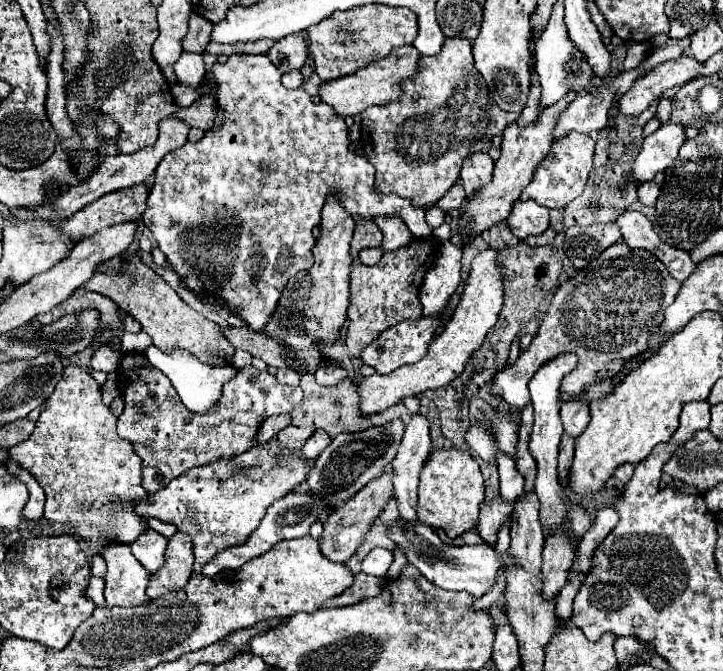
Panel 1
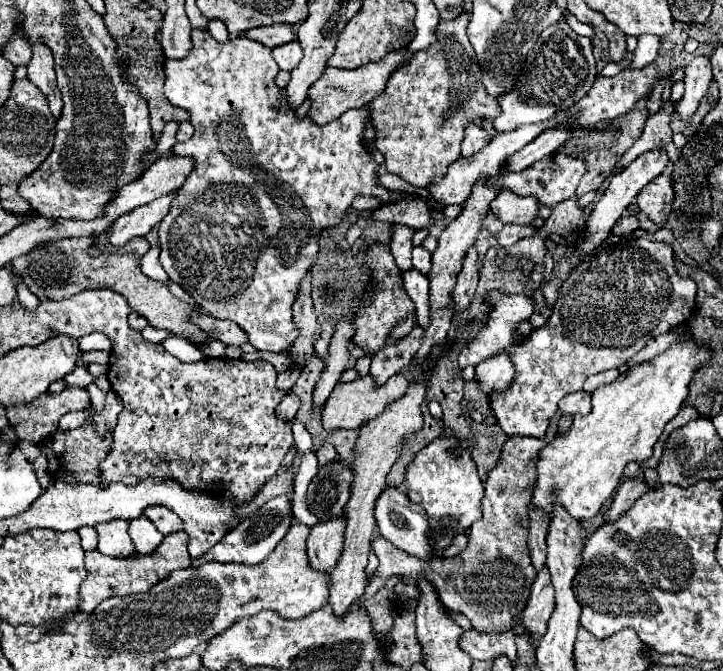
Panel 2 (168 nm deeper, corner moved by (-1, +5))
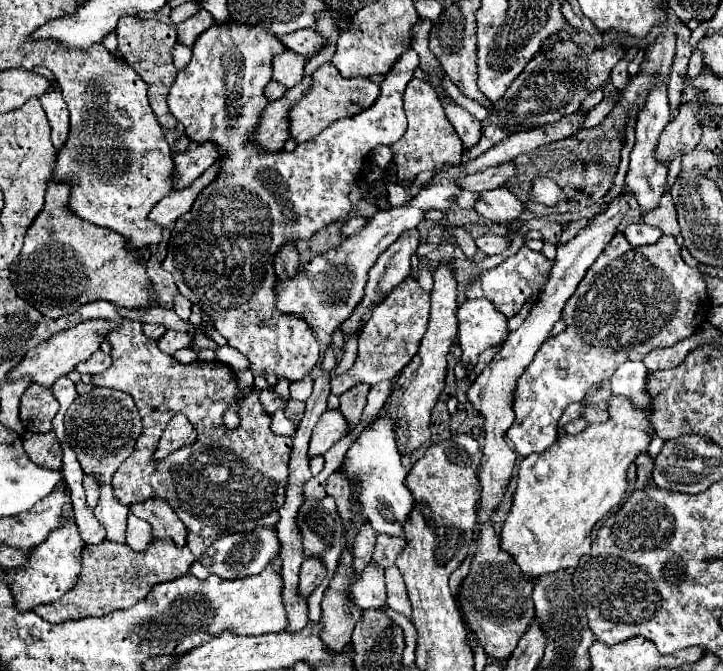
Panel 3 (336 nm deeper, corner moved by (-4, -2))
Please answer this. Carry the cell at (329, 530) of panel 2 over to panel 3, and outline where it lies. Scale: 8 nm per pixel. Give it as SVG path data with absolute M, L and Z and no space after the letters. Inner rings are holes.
M305 558L303 568L301 568L301 576L299 576L299 592L301 596L309 596L323 580L325 580L327 572L325 572L325 564L319 558Z

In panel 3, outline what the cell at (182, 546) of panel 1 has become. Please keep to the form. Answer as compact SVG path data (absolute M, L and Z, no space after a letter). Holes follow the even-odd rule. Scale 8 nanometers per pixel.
M171 538L155 540L145 552L133 552L125 544L101 542L97 546L83 548L83 568L77 586L67 592L61 600L53 604L37 606L35 612L47 622L59 624L65 620L79 620L87 616L103 616L115 610L131 608L143 600L151 588L159 582L169 582L179 576L185 576L195 562L195 556L187 546L177 546Z

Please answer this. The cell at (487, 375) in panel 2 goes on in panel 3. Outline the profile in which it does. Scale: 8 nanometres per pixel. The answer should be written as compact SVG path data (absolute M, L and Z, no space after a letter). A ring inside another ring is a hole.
M619 194L609 204L609 208L603 214L595 216L593 222L587 224L581 232L577 232L577 236L573 240L569 240L567 244L557 244L557 258L551 268L551 276L543 288L543 294L539 294L535 306L531 308L529 316L525 318L525 322L517 330L509 332L509 336L501 344L501 350L497 352L495 360L491 360L491 364L487 364L487 368L483 368L483 372L473 380L473 384L467 392L467 398L473 404L473 408L485 418L485 448L483 448L483 460L481 460L481 468L479 468L479 480L481 480L483 490L481 490L481 500L479 500L479 510L477 510L477 516L479 516L477 524L483 524L485 520L489 520L491 514L495 512L495 508L499 506L499 502L503 498L503 490L505 490L505 486L511 478L511 470L515 466L517 454L505 442L505 432L511 426L511 422L515 420L515 412L511 408L511 390L515 390L515 380L519 380L519 376L525 372L525 368L533 360L535 352L539 350L539 346L549 338L553 324L561 318L561 310L563 310L565 302L571 298L577 284L583 280L587 268L597 260L597 256L603 252L603 248L611 242L611 236L615 236L621 220L627 216L629 210L631 210L631 206L629 206L627 194Z

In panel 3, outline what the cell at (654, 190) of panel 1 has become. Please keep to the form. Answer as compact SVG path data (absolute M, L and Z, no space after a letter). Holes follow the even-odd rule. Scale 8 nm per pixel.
M669 192L663 194L663 200L659 202L659 208L643 214L643 222L661 228L663 234L671 234L671 236L677 236L679 234L677 212L675 212L675 204L673 204Z

